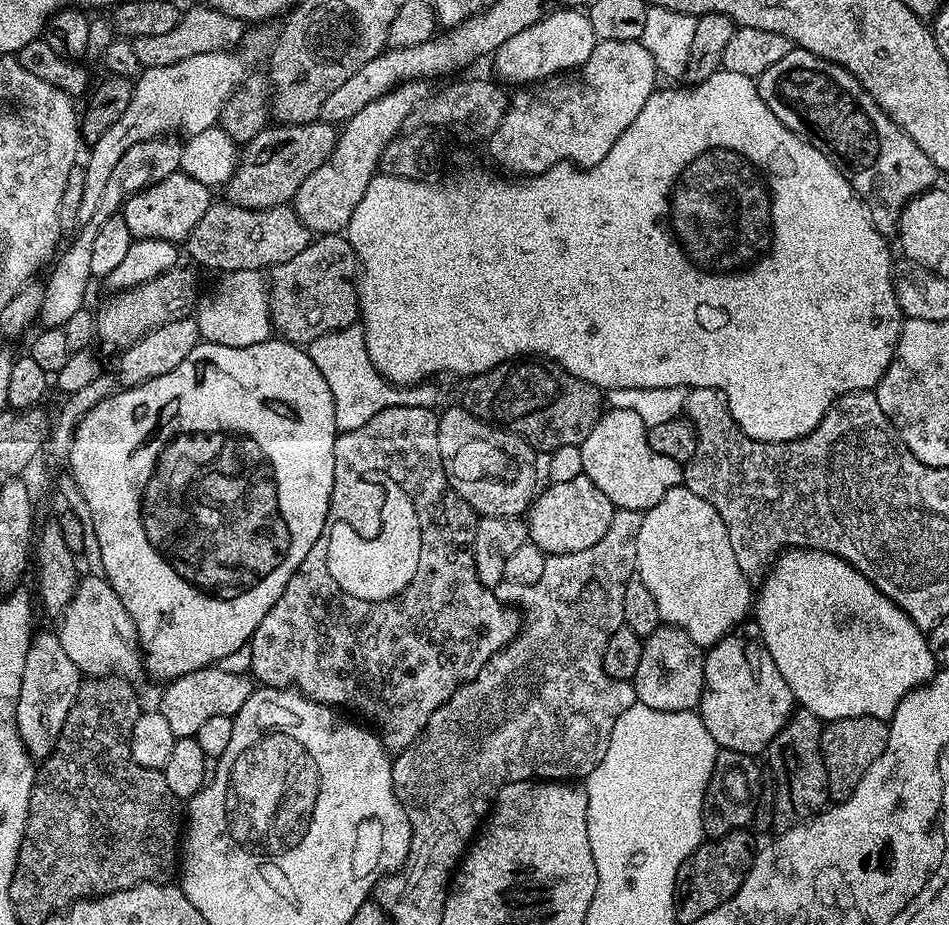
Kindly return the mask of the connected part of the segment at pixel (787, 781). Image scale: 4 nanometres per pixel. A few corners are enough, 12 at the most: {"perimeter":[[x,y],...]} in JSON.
{"perimeter":[[797,707],[766,749],[774,826],[829,803],[822,721]]}

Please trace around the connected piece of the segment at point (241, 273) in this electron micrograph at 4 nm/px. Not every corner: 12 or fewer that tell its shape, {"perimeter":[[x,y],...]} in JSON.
{"perimeter":[[260,270],[223,273],[194,309],[201,341],[273,339]]}

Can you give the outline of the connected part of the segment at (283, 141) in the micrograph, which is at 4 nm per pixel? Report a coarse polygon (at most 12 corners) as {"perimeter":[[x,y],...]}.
{"perimeter":[[277,123],[243,145],[227,203],[279,208],[330,158],[337,125]]}

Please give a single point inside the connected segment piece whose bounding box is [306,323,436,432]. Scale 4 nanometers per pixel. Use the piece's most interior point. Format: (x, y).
(341, 355)

